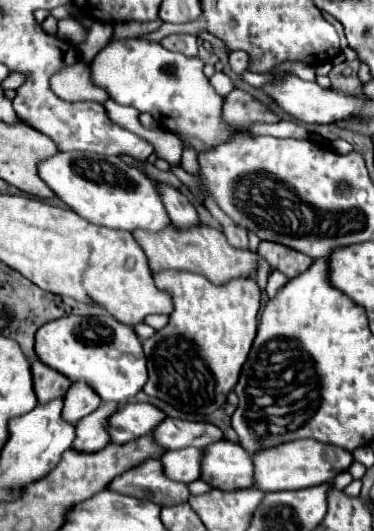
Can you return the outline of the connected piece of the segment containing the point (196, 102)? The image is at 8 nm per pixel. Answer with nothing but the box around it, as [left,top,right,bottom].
[91,39,309,155]

